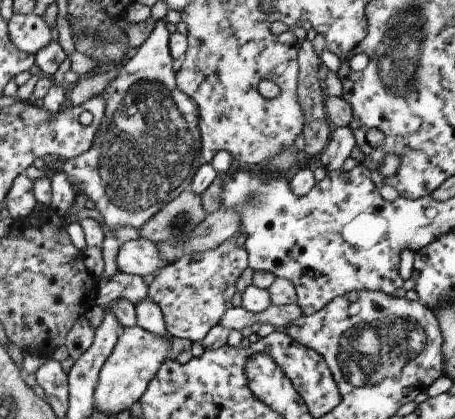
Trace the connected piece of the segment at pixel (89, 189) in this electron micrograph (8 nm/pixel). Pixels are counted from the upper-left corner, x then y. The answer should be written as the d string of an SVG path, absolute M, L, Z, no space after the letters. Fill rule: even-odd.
M162 19L157 21L149 37L135 50L132 57L127 60L123 66L120 66L119 75L109 83L103 93L101 93L106 99L106 114L104 115L101 125L98 127L99 131L97 132L93 147L80 156L66 160L62 165L62 170L69 176L70 182L73 185L81 183L82 193L86 195L87 199L92 199L96 203L96 209L101 213L111 233L114 233L112 229L115 229L117 225L131 225L133 228L140 231L143 225L145 225L145 222L149 221L156 213L159 213L160 209L163 209L165 205L169 205L173 199L179 197L183 192L191 189L197 172L200 170L200 167L206 163L203 156L203 139L200 130L200 107L190 95L187 95L177 85L177 72L173 71L173 67L175 67L173 61L175 61L175 58L170 51L171 36L172 33L167 31L167 22Z

